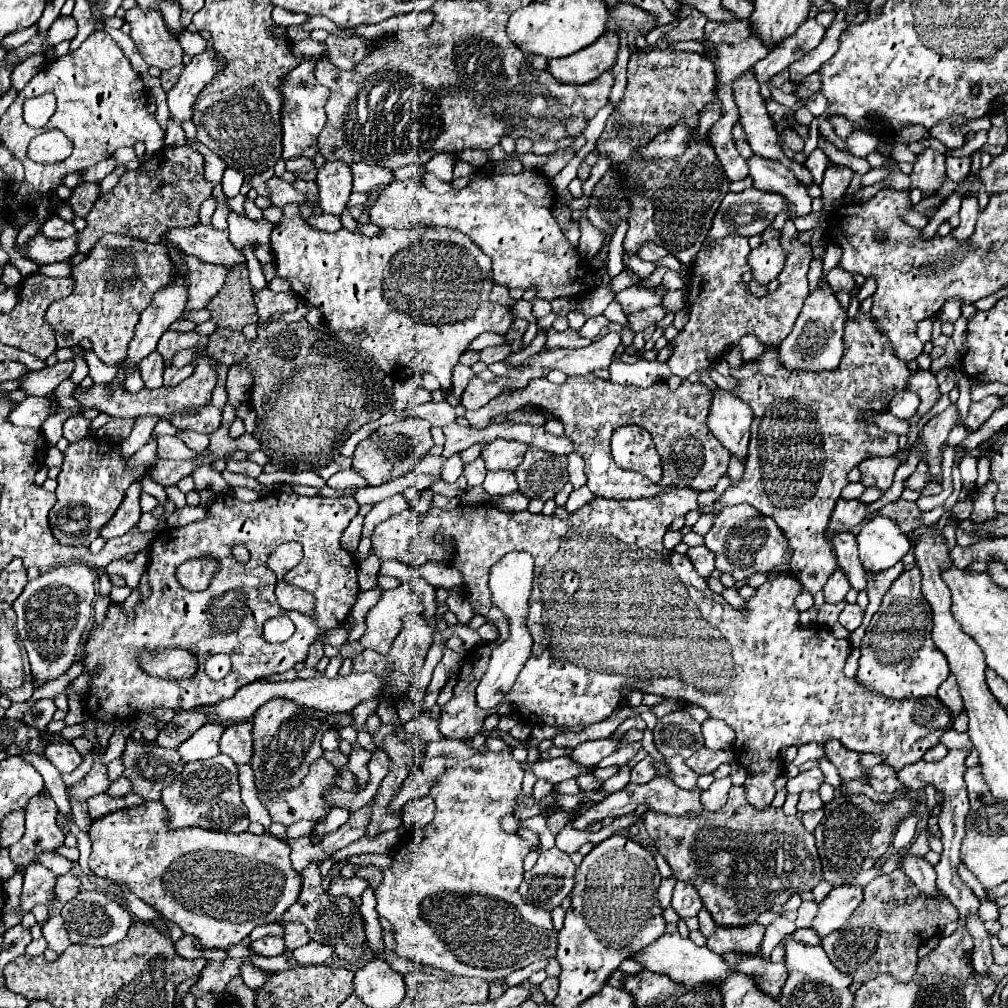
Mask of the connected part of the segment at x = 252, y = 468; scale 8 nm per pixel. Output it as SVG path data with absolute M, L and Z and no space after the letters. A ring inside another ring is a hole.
M228 459L226 469L232 471L232 473L244 473L244 475L248 475L248 477L258 477L258 475L262 473L262 467L260 467L258 463L254 463L254 461L248 461L248 459L244 459L244 461Z

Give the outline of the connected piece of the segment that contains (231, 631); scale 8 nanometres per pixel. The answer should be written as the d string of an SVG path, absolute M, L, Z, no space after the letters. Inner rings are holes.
M272 491L252 503L232 499L232 495L218 495L206 509L202 521L178 529L166 527L168 531L160 531L150 545L150 565L146 571L152 595L134 605L134 619L126 619L122 603L110 603L104 623L100 627L94 623L84 643L84 673L90 675L86 695L88 713L98 721L116 721L134 717L152 707L194 709L214 705L230 699L246 683L266 679L274 673L284 673L304 661L316 635L322 629L342 625L358 599L358 565L354 555L344 551L340 545L342 531L358 513L358 507L360 505L346 495L304 497L298 493ZM238 541L250 551L248 563L238 563L230 553L230 547ZM288 541L298 541L304 547L304 557L282 577L282 581L302 587L316 597L318 619L304 617L296 611L282 611L276 601L274 587L278 577L270 571L266 561L278 545ZM204 553L212 553L220 559L222 569L214 575L206 591L186 591L174 579L174 571L178 563ZM278 615L290 617L296 625L296 633L288 641L272 645L262 639L262 625L270 617ZM136 647L182 647L194 651L200 659L198 675L184 681L162 681L146 675L138 665L134 665Z

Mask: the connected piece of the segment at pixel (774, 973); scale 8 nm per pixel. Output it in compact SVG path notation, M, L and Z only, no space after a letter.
M722 953L722 959L728 963L730 971L740 971L754 979L754 983L770 997L780 997L780 991L788 979L788 969L784 961L772 963L762 957L762 953L746 955L746 953Z

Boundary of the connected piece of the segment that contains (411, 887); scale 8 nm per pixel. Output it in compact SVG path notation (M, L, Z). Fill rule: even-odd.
M506 747L504 751L482 751L482 753L474 753L470 759L466 761L460 761L460 759L454 759L452 755L442 755L446 759L446 767L444 767L444 773L434 781L434 787L430 787L430 797L434 799L436 803L436 817L426 825L422 827L420 831L414 833L416 837L416 845L414 843L406 843L406 839L402 839L388 855L392 857L392 865L388 869L384 869L384 877L382 877L382 883L378 885L376 889L376 899L378 899L378 905L376 905L376 911L380 917L388 919L394 929L396 929L396 955L398 957L406 957L406 959L412 959L412 961L420 961L420 963L428 963L428 965L434 965L434 967L440 967L444 971L450 971L454 975L466 975L466 977L480 977L488 983L496 981L496 979L504 979L508 977L510 973L534 963L534 961L540 961L540 959L550 959L550 957L556 957L556 949L558 949L558 931L554 929L552 925L552 917L550 917L550 911L542 911L534 905L528 905L522 895L518 893L518 885L522 883L522 875L524 875L524 869L522 869L522 861L524 857L530 853L530 843L514 833L506 833L502 831L500 827L500 819L504 815L512 815L512 809L514 809L514 799L522 793L522 777L524 777L524 769L518 761L514 761L512 757L512 747Z

